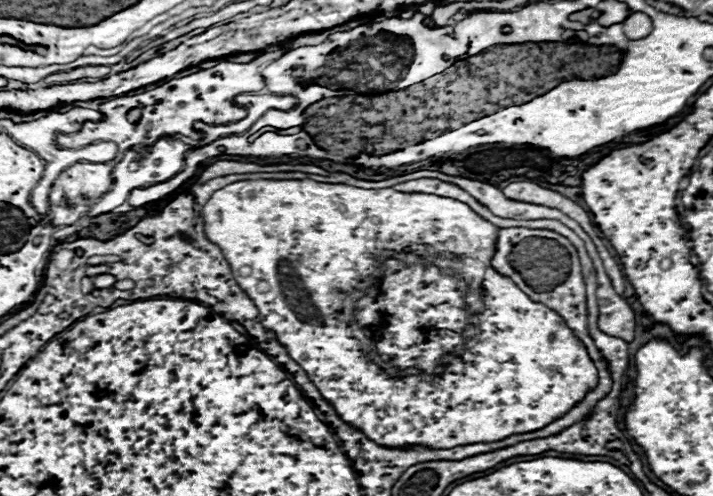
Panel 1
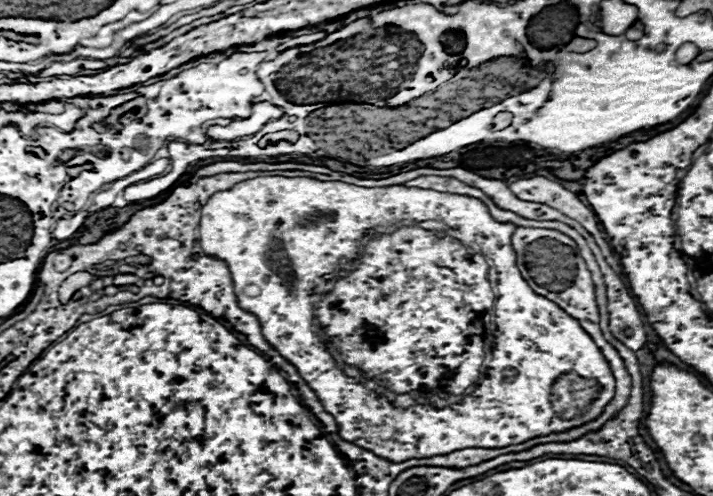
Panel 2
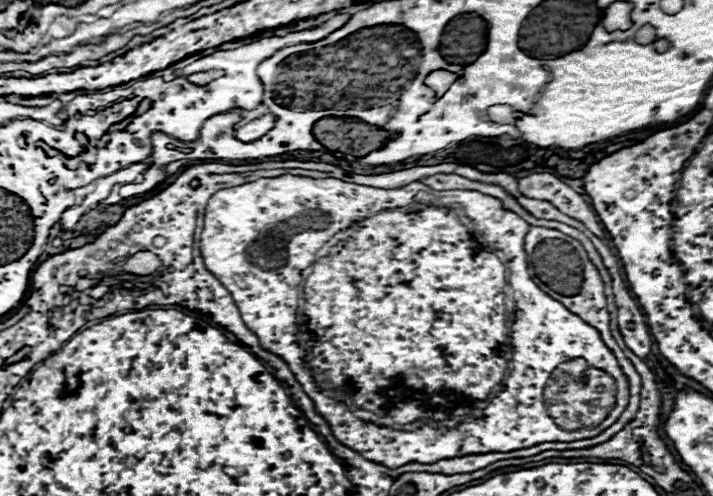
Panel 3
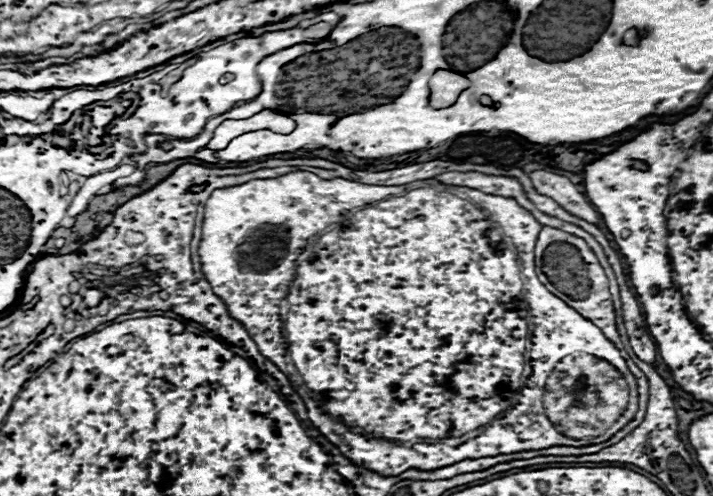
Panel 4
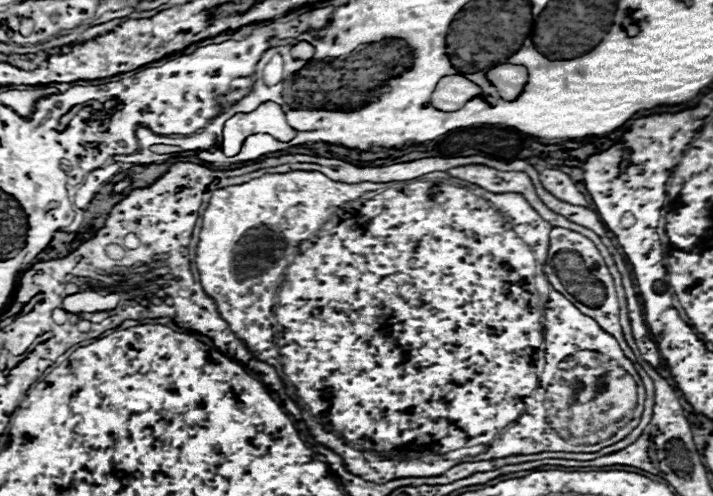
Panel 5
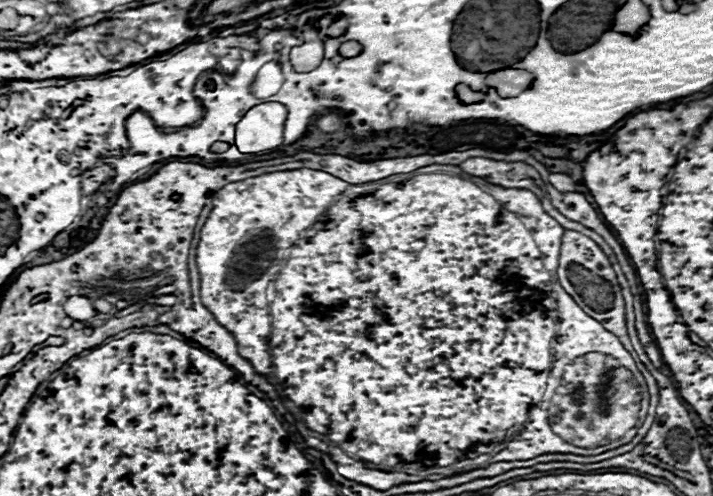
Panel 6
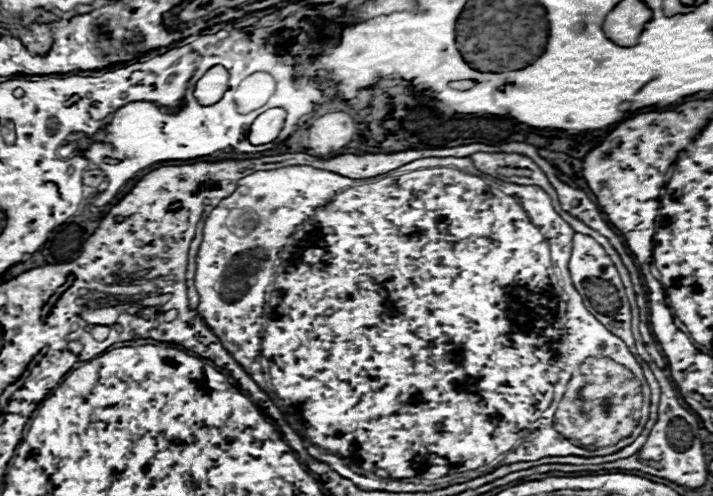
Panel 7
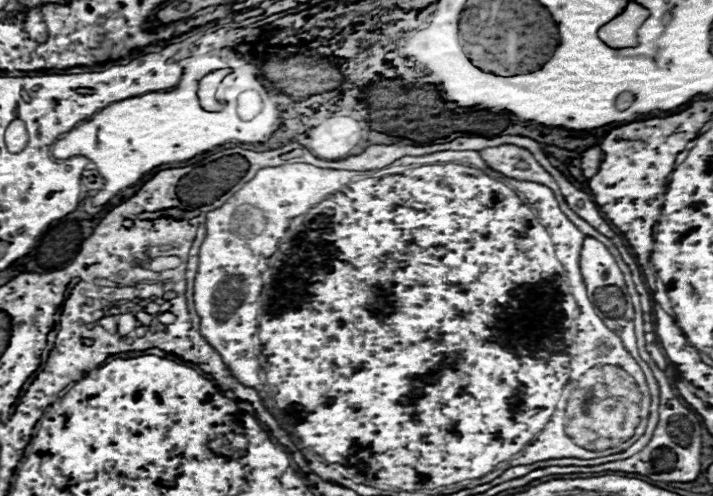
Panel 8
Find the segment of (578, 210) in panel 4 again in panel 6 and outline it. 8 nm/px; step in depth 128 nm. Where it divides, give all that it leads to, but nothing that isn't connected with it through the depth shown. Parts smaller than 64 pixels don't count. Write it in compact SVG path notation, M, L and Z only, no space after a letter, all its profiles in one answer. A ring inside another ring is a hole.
M550 174L550 182L560 190L560 192L572 192L576 188L576 182L566 176L566 174Z

